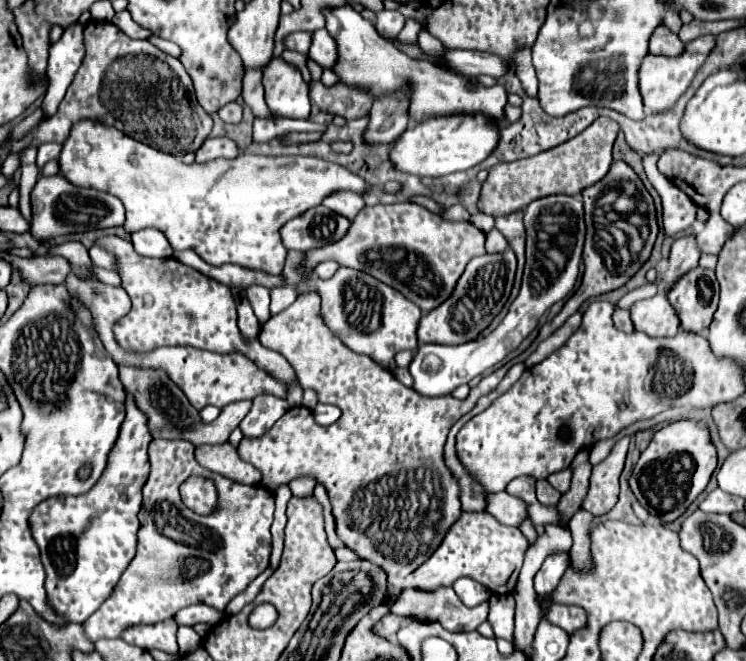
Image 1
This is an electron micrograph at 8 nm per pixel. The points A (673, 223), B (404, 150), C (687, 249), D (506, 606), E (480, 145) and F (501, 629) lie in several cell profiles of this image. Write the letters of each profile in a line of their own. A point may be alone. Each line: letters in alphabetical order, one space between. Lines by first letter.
A
B E
C
D F

